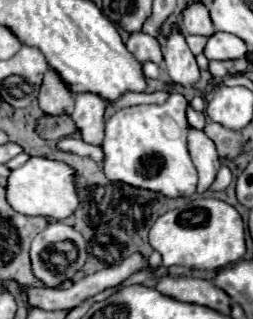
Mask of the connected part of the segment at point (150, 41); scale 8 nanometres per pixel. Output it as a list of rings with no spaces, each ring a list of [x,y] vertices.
[[[144,31],[130,33],[130,37],[126,41],[126,47],[140,63],[144,63],[144,61],[154,61],[158,65],[162,63],[162,49],[160,49],[158,41]]]

